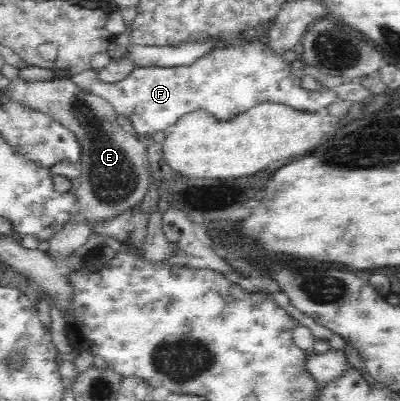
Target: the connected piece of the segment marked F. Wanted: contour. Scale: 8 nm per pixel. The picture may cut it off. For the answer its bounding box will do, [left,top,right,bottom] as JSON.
[69,41,337,138]

